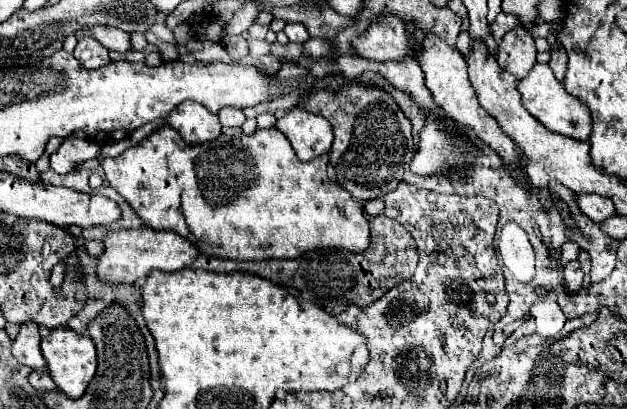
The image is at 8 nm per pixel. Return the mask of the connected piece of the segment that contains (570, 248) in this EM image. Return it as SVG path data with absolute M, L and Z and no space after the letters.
M565 242L561 246L561 262L563 264L567 264L571 260L577 260L577 256L579 256L579 246L575 242Z

